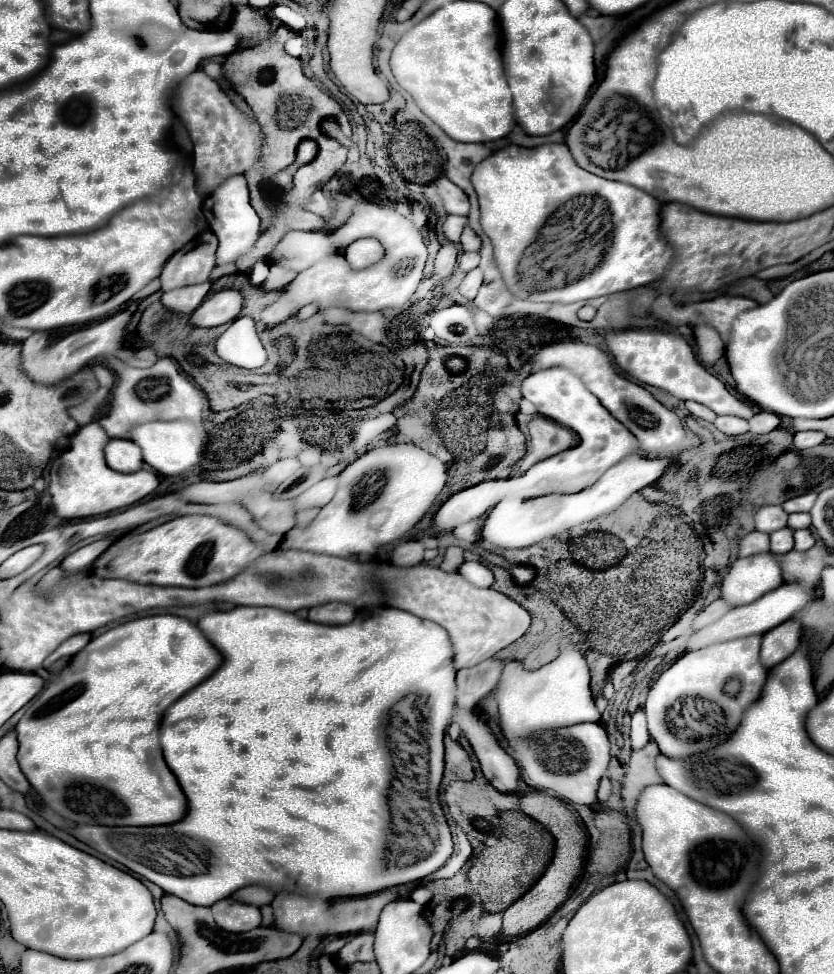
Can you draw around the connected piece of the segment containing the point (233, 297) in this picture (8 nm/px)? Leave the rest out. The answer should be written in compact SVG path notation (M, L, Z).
M229 289L223 293L215 293L191 315L191 325L217 327L217 325L229 323L241 311L241 303L243 303L243 297L239 295L239 291Z

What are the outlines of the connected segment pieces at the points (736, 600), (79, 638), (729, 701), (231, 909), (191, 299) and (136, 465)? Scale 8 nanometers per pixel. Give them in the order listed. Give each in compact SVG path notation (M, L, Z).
M771 553L737 559L721 583L721 597L731 605L749 605L783 585L781 565Z
M79 633L69 637L67 641L63 641L43 663L43 667L51 667L55 661L63 659L63 657L73 657L75 653L79 653L79 649L83 649L89 643L89 633Z
M751 635L743 639L733 639L725 643L715 643L709 647L703 647L699 651L689 651L683 657L679 657L661 677L653 683L647 695L645 711L647 711L647 723L649 723L649 735L657 741L661 753L671 759L687 759L695 753L703 753L711 749L711 741L681 741L677 739L669 727L667 727L667 709L673 705L673 701L683 697L701 697L717 703L725 713L725 729L733 733L751 701L759 699L759 693L767 681L767 669L759 661L759 647L761 637Z
M231 897L217 901L213 907L213 919L221 929L227 929L229 933L245 933L247 929L255 929L261 925L261 913L259 907L235 901Z
M183 287L183 289L185 289L185 295L181 299L173 299L173 297L167 297L167 293L163 293L163 297L161 297L163 303L169 301L165 305L179 311L179 313L191 313L199 307L199 303L203 301L203 297L209 291L209 289L201 289L201 287Z
M111 439L105 447L105 461L119 473L135 473L143 467L141 449L127 439Z

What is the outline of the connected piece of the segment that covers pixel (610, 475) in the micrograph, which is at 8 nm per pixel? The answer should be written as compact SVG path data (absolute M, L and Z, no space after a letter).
M631 455L623 459L619 465L613 465L611 469L605 471L603 477L593 487L587 487L575 495L545 495L545 497L535 497L535 499L503 499L501 505L495 505L483 527L481 527L481 541L491 543L499 549L523 549L531 547L535 543L541 543L545 539L553 539L565 531L571 531L573 527L593 521L601 515L613 513L617 507L621 507L633 493L639 489L651 485L657 481L663 471L667 469L669 461L661 459L647 459L639 455Z

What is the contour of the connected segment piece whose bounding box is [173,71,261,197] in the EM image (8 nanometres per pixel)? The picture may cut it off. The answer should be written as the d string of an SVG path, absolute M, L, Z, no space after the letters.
M195 71L177 87L175 99L173 99L173 109L179 115L179 119L185 123L185 127L191 135L191 141L195 145L193 171L195 171L195 181L197 181L199 195L203 195L203 197L211 195L223 181L227 181L229 177L235 177L235 175L243 175L245 171L249 171L259 161L259 157L261 157L261 139L255 133L253 121L237 105L233 105L233 101L227 97L227 93L207 73Z

